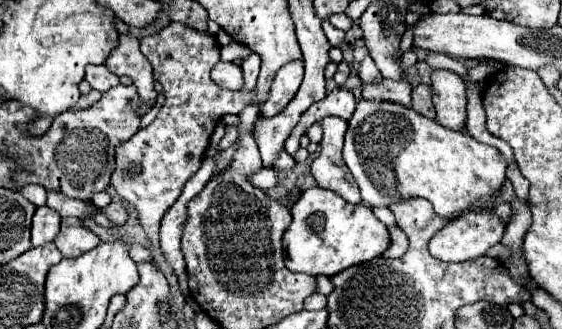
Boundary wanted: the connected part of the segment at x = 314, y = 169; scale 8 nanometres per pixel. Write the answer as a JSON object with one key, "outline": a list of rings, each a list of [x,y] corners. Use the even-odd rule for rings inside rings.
{"outline":[[[325,116],[319,120],[323,128],[323,140],[321,140],[321,154],[311,162],[311,174],[317,182],[317,186],[333,190],[341,198],[345,198],[351,204],[359,204],[359,188],[347,170],[341,150],[343,150],[343,136],[347,130],[347,120],[339,116]]]}

